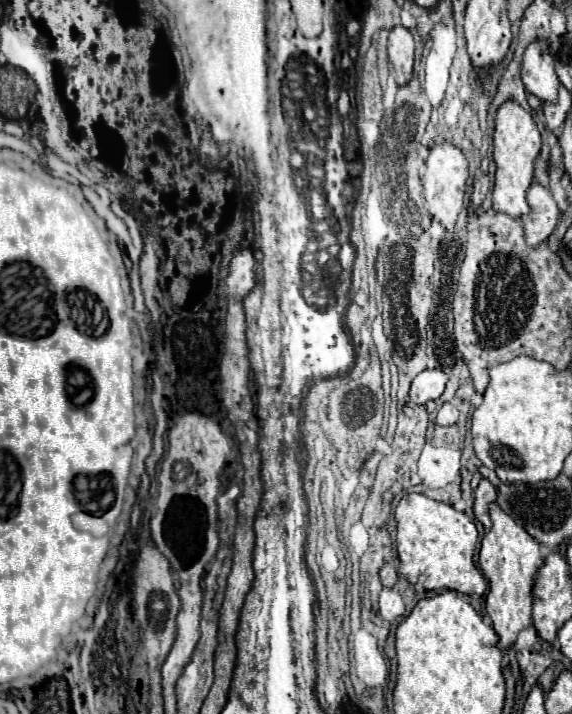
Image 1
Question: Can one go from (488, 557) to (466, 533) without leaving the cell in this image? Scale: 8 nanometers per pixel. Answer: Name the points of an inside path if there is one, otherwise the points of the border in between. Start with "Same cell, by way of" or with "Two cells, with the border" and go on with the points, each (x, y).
Two cells, with the border (479, 543), (476, 564), (478, 565), (478, 568), (483, 572), (485, 579), (487, 579), (488, 581), (487, 591)

